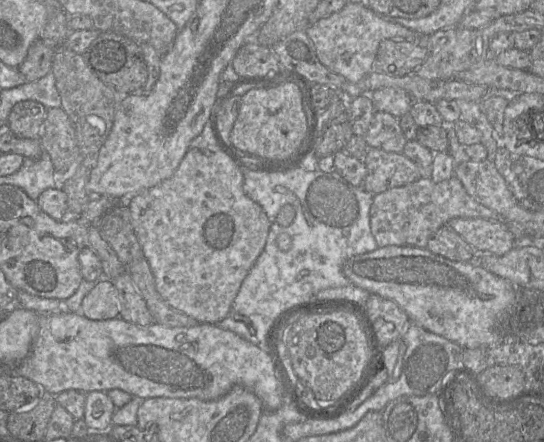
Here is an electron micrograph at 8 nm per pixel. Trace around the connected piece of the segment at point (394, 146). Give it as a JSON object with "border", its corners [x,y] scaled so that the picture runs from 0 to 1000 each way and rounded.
{"border":[[[695,249],[688,258],[669,314],[678,333],[726,346],[739,346],[750,319],[735,285],[733,267]]]}

